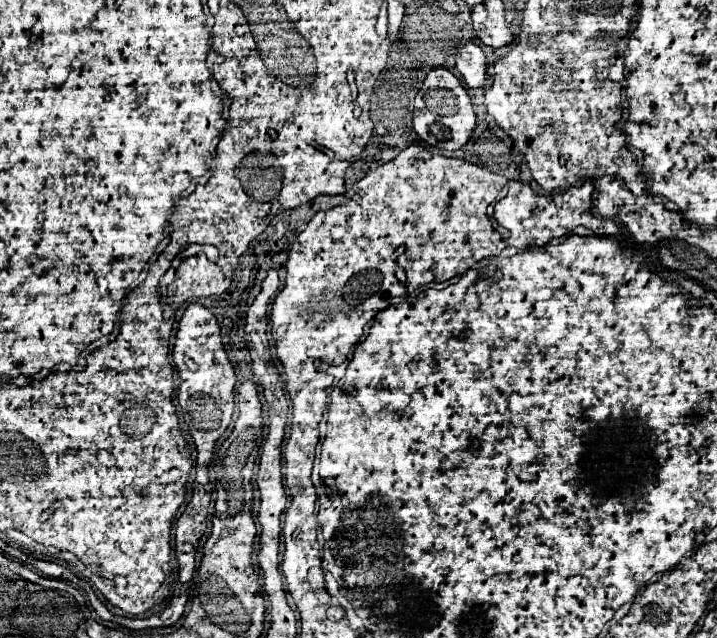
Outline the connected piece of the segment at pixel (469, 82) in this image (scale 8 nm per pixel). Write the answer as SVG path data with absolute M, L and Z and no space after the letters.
M469 41L455 55L455 71L459 73L465 87L481 87L485 83L487 59L481 51L481 45Z

